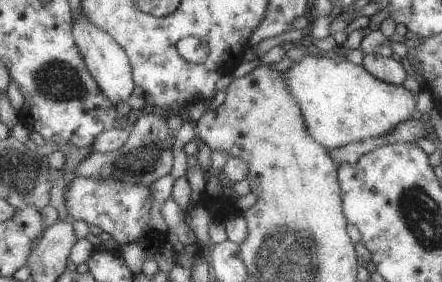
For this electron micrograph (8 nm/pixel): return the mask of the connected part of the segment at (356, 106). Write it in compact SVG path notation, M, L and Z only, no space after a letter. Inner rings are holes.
M308 53L295 61L283 75L289 92L300 107L308 132L328 151L385 135L416 112L417 97L403 85L394 86L381 81L363 65L348 60Z

